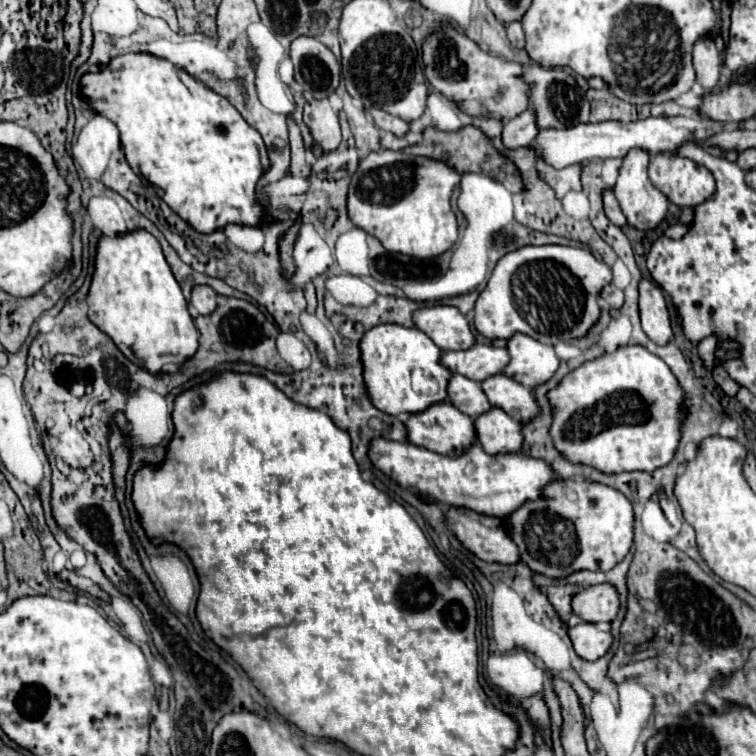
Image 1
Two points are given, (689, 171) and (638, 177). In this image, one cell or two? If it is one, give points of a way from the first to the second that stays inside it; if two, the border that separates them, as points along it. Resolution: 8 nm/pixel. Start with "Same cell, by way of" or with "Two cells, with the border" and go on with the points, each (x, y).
Two cells, with the border (650, 155), (648, 166), (650, 180), (662, 194), (666, 195), (671, 205)

